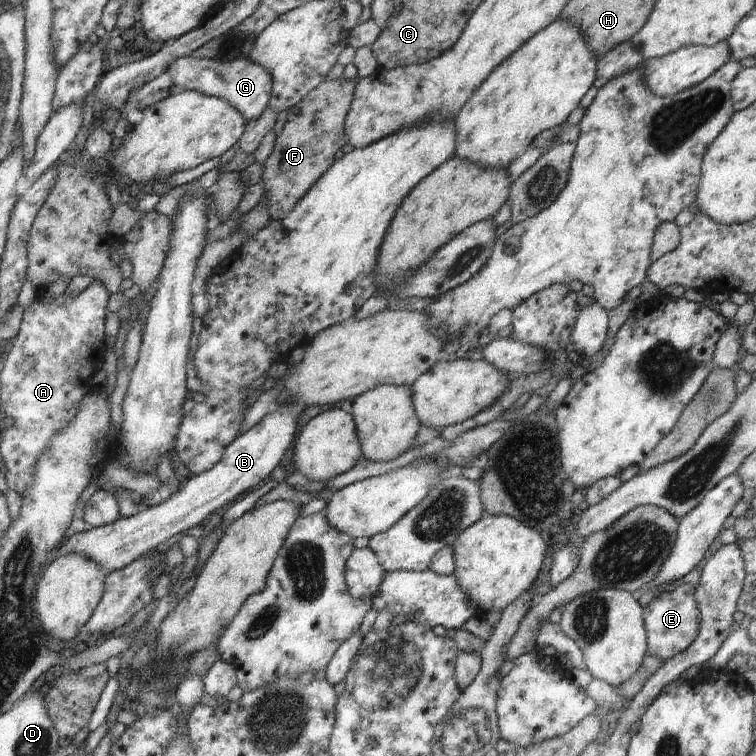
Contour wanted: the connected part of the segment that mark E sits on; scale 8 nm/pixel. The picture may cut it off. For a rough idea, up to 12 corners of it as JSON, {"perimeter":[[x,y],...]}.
{"perimeter":[[686,583],[643,608],[648,655],[668,660],[696,640]]}

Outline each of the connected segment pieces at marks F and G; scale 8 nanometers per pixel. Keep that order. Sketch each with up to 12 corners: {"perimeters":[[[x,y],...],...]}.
{"perimeters":[[[322,81],[297,102],[263,162],[281,219],[349,142],[355,89]],[[188,55],[166,72],[186,91],[224,99],[248,127],[269,105],[272,77],[247,55]]]}

